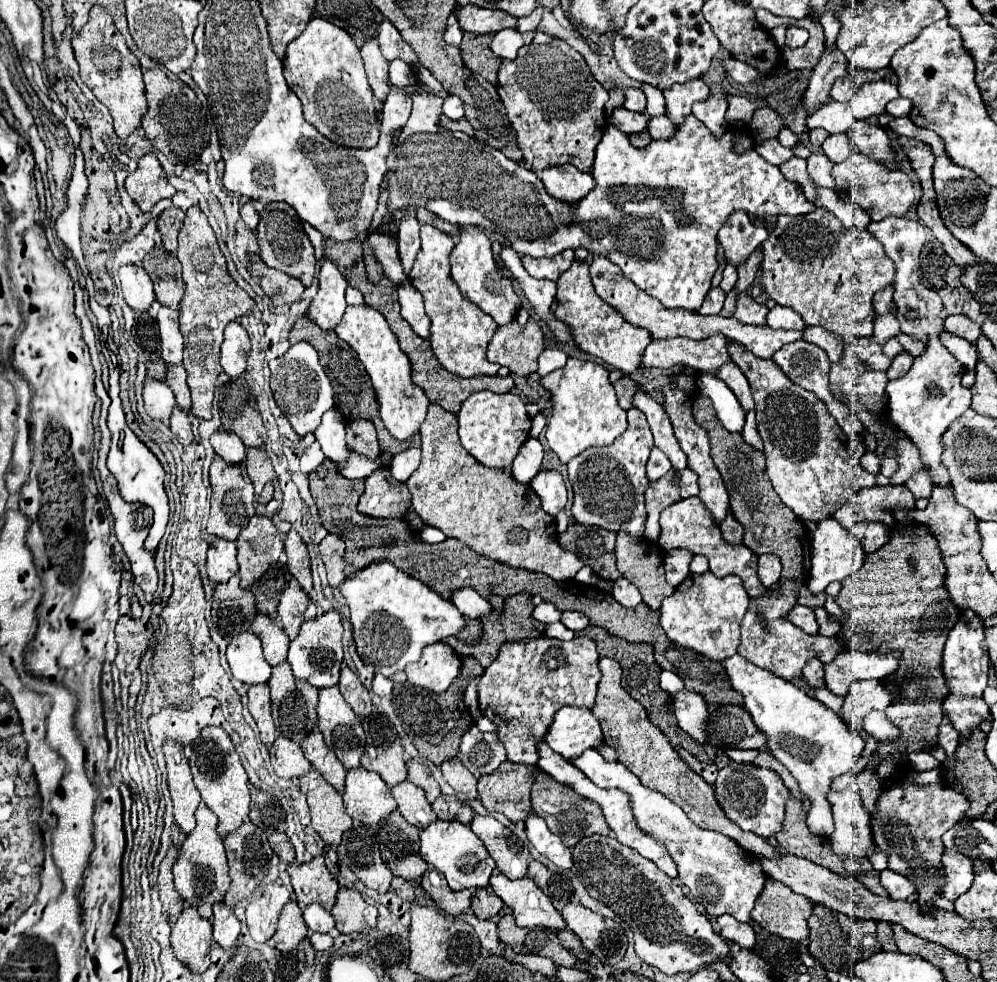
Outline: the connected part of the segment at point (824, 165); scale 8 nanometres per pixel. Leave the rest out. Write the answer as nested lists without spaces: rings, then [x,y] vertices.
[[[813,154],[809,158],[809,178],[817,188],[835,190],[835,180],[831,176],[833,162],[825,154]]]

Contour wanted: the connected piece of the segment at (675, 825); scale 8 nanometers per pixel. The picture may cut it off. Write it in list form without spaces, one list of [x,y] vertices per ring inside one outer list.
[[[597,750],[583,752],[577,760],[573,760],[573,764],[599,788],[617,788],[629,796],[629,806],[633,810],[637,826],[647,836],[655,838],[659,844],[665,846],[667,854],[677,864],[681,882],[687,886],[689,894],[705,906],[709,916],[729,914],[739,922],[751,920],[749,912],[767,880],[755,854],[747,852],[721,832],[699,828],[667,796],[643,786],[641,780],[621,762],[607,762]]]

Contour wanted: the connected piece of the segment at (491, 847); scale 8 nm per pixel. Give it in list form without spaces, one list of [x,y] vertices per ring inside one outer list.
[[[475,816],[471,830],[483,840],[487,852],[507,878],[523,878],[529,864],[529,848],[493,816]]]

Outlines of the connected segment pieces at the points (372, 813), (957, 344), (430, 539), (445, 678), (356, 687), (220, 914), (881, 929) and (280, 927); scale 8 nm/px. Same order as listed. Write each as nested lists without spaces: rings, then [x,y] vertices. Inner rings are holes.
[[[365,768],[347,772],[343,800],[347,814],[367,826],[383,822],[397,808],[397,802],[381,776]]]
[[[946,330],[942,332],[940,340],[966,369],[973,370],[976,367],[978,354],[974,345],[963,338],[948,333]]]
[[[424,526],[423,531],[420,532],[420,537],[427,543],[440,543],[446,539],[446,536],[437,528],[431,526]]]
[[[435,642],[423,648],[421,658],[405,666],[407,680],[413,686],[431,690],[431,692],[445,692],[453,678],[459,674],[461,660],[453,652],[451,646]]]
[[[347,664],[341,666],[341,680],[339,680],[337,686],[339,686],[345,702],[351,706],[351,710],[353,710],[359,718],[371,716],[369,690],[361,684],[359,676],[357,676],[353,670],[349,670]]]
[[[215,904],[213,906],[213,942],[221,948],[233,948],[237,944],[241,924],[235,918],[233,910],[229,906]]]
[[[879,922],[877,924],[877,938],[879,938],[883,950],[887,950],[887,952],[895,952],[897,950],[895,940],[893,940],[893,924]]]
[[[289,900],[287,906],[281,910],[281,916],[277,922],[277,932],[273,936],[275,948],[279,952],[291,952],[305,938],[307,938],[307,924],[303,922],[303,910],[299,908],[297,902]]]

